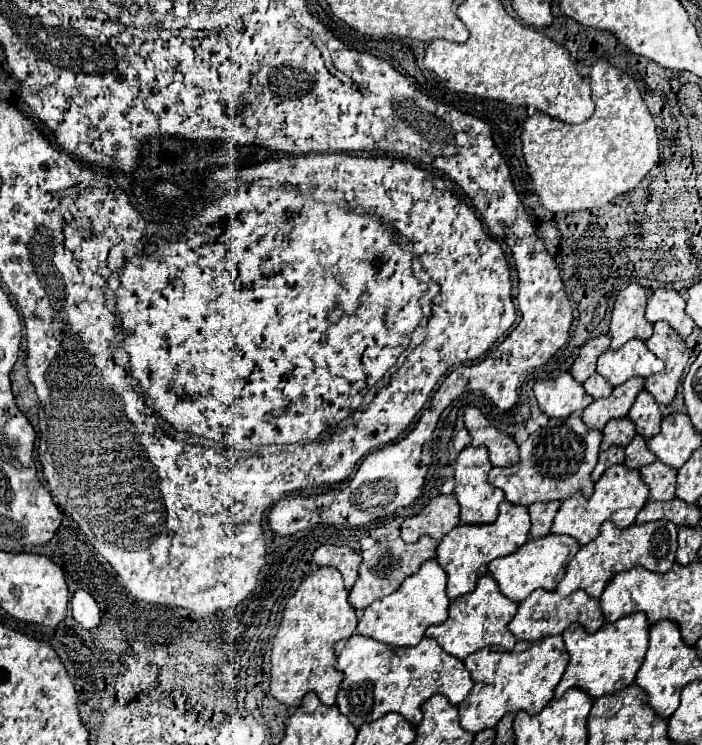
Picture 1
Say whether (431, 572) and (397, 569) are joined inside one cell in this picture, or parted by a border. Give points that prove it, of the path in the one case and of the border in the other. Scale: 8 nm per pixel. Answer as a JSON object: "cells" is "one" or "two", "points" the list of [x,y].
{"cells":"two","points":[[360,613],[364,611],[364,608],[370,606],[372,602],[393,594],[403,584],[405,579],[408,579],[420,569],[423,563],[435,557]]}

